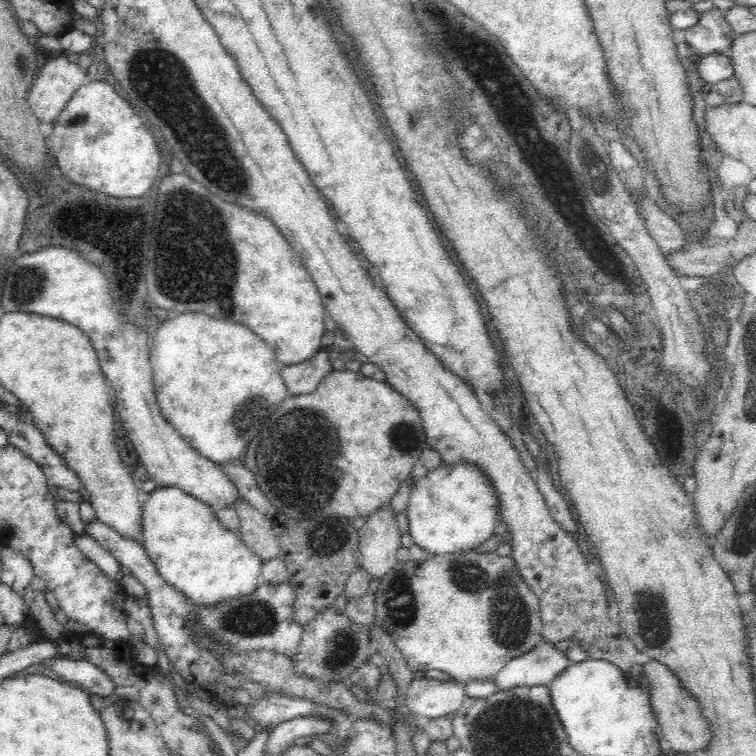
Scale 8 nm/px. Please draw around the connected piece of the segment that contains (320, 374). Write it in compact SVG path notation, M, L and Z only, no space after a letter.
M320 347L311 358L294 365L281 366L281 375L289 394L306 394L316 390L319 382L333 370L328 347Z

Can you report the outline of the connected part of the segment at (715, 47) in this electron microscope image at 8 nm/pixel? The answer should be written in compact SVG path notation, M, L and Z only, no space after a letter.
M716 7L699 12L698 22L683 33L684 41L701 56L712 52L727 53L736 35L724 11Z

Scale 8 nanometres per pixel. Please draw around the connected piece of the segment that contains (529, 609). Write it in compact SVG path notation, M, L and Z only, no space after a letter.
M477 547L430 553L422 562L412 557L405 562L396 560L380 577L374 620L386 628L414 672L442 670L463 685L469 680L494 680L507 660L542 640L541 601L520 574L513 553L502 556L496 550L478 552Z

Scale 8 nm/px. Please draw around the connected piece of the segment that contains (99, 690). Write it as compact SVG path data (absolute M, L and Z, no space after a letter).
M56 654L36 663L54 670L64 683L99 697L109 697L116 688L115 680L98 663L89 660L74 660Z

